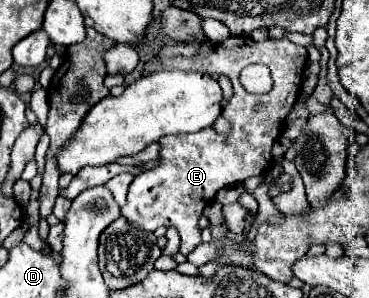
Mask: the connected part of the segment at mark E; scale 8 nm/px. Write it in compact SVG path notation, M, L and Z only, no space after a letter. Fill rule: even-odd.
M232 37L214 47L214 51L206 59L194 57L174 57L162 59L160 65L144 65L142 75L162 69L188 69L188 71L204 71L204 73L224 73L230 77L234 85L234 97L222 109L222 115L232 123L230 135L218 135L212 127L202 129L198 133L182 133L182 135L166 135L160 139L160 159L162 163L142 175L134 177L128 189L128 201L122 207L122 215L144 231L156 231L160 225L174 225L180 233L179 252L184 255L192 253L196 245L202 243L200 227L198 227L198 209L202 209L212 201L212 197L230 185L244 183L252 175L262 175L264 169L272 163L272 145L280 135L286 115L294 107L300 87L302 87L302 71L306 65L308 51L300 45L290 43L288 39L266 39L262 43L250 37ZM262 63L270 69L274 77L274 87L266 95L252 95L240 85L240 71L246 65ZM262 103L262 111L254 111L254 105Z

